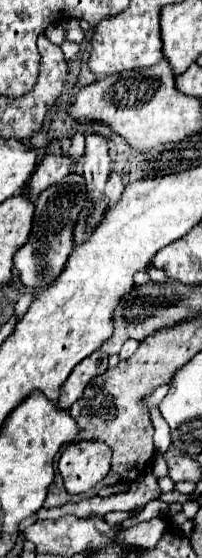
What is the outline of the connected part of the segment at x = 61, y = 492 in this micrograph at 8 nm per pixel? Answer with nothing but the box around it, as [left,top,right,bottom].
[44,482,72,508]

